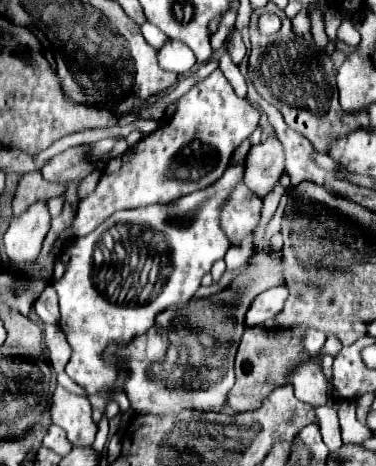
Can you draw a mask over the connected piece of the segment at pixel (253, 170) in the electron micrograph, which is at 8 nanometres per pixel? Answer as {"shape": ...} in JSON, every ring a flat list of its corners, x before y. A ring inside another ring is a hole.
{"shape":[[273,134,263,144,257,144,249,150,243,182,259,196,265,196,271,190,271,186,275,186,275,182,281,178,283,170,285,170,283,146]]}

